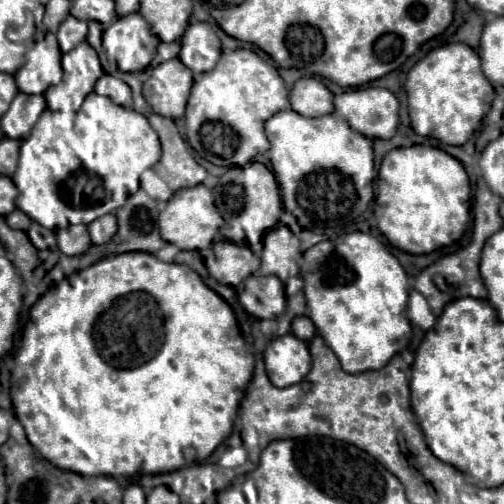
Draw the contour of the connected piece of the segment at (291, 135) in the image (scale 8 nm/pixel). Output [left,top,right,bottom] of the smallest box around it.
[264,110,374,230]

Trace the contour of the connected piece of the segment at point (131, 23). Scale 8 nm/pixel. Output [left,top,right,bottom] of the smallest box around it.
[102,14,158,72]

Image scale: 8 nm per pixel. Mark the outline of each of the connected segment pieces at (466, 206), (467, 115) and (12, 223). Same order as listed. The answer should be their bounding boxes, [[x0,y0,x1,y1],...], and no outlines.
[[374,146,472,254],[404,44,494,146],[6,210,32,230]]

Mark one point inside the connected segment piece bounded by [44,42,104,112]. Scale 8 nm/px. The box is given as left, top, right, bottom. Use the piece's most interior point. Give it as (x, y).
(81, 66)

